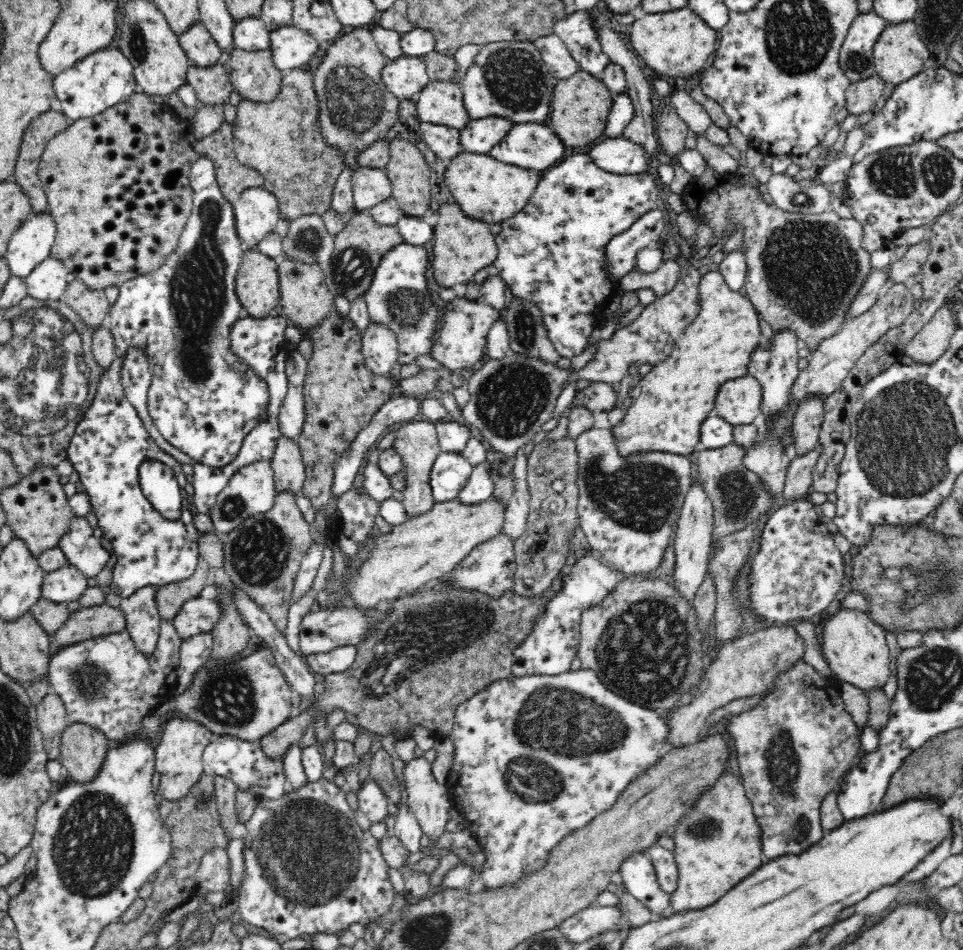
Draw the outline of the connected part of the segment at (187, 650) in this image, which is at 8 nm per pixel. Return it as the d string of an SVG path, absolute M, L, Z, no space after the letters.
M204 632L188 638L179 650L176 694L188 690L193 674L208 660L212 660L213 635Z

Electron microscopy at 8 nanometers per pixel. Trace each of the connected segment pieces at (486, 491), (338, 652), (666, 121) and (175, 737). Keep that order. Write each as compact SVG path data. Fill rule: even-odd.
M487 461L473 468L468 482L464 488L458 493L457 501L460 504L474 506L474 504L482 504L493 496L493 481L489 472L489 464Z
M342 646L325 653L306 653L304 661L313 673L329 675L348 670L357 656L356 646Z
M671 105L656 118L655 134L659 149L669 157L680 156L686 150L685 138L690 133L688 125L676 115Z
M169 719L160 730L158 739L154 742L156 749L155 771L160 776L159 793L164 799L175 801L188 794L193 784L207 770L203 762L206 746L212 742L214 735L200 723L188 719Z

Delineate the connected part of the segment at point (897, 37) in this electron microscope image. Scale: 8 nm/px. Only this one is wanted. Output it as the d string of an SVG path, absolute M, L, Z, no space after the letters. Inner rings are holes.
M914 20L901 23L888 22L873 44L873 62L876 73L885 83L900 85L902 82L910 80L912 76L916 76L922 70L922 66L930 56L930 51L920 38Z

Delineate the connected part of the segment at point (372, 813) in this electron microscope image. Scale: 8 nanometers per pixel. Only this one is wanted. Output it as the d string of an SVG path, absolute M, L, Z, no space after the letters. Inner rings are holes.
M364 779L357 790L358 809L361 810L371 822L390 821L388 811L388 798L381 786L372 779Z

